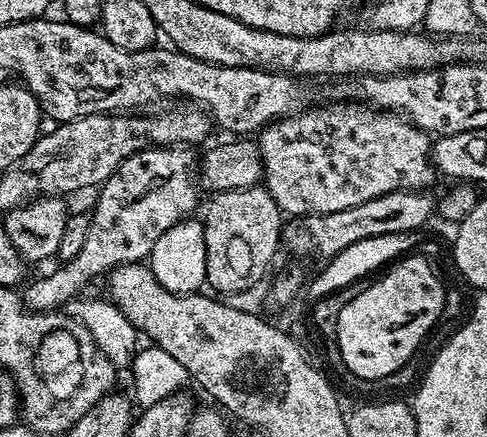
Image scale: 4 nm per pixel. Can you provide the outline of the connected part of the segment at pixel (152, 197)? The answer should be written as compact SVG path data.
M150 146L127 158L107 178L101 192L97 196L97 205L89 216L87 242L83 242L83 250L75 254L75 258L64 261L54 272L41 276L38 280L30 279L24 285L23 299L26 308L33 312L55 312L64 309L69 301L78 299L79 294L96 276L104 277L119 267L120 264L140 264L152 256L154 248L169 231L176 229L182 220L188 220L197 208L197 192L199 184L195 179L195 152L189 146Z

